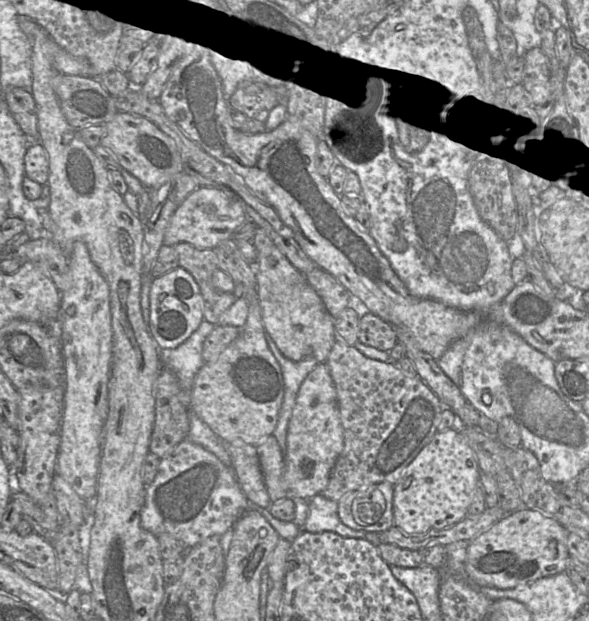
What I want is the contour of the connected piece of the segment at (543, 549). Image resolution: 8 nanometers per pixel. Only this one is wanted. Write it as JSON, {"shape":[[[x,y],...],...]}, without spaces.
{"shape":[[[522,505],[469,542],[467,573],[481,585],[509,589],[564,572],[569,558],[567,536],[568,530],[554,518]]]}

